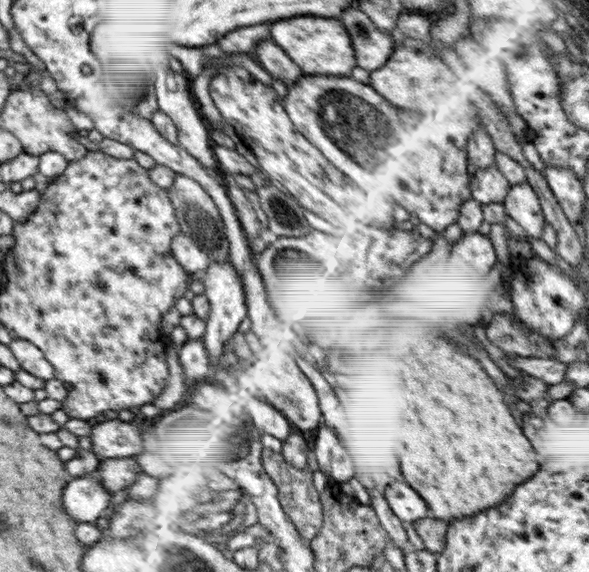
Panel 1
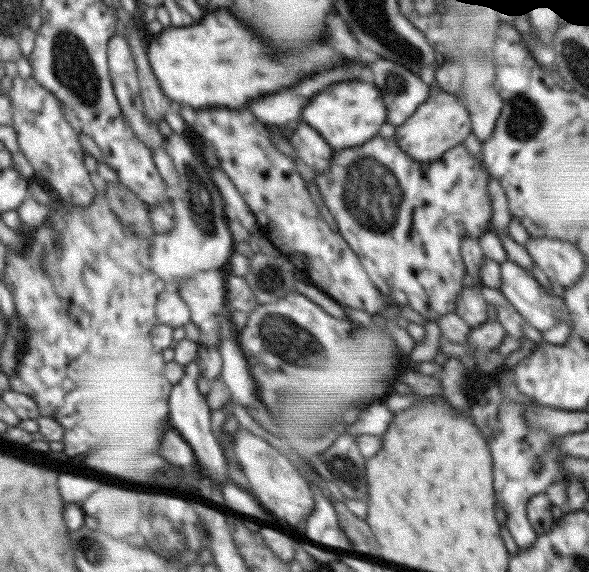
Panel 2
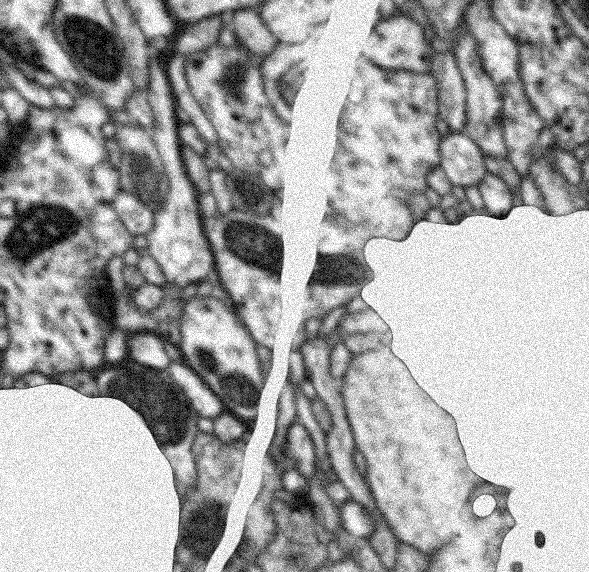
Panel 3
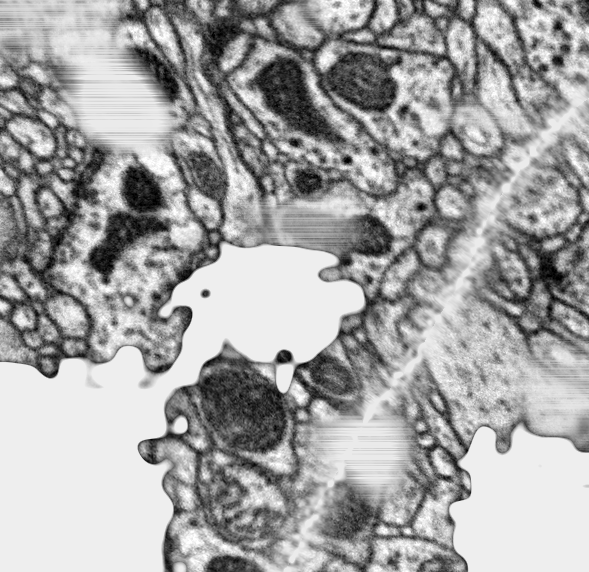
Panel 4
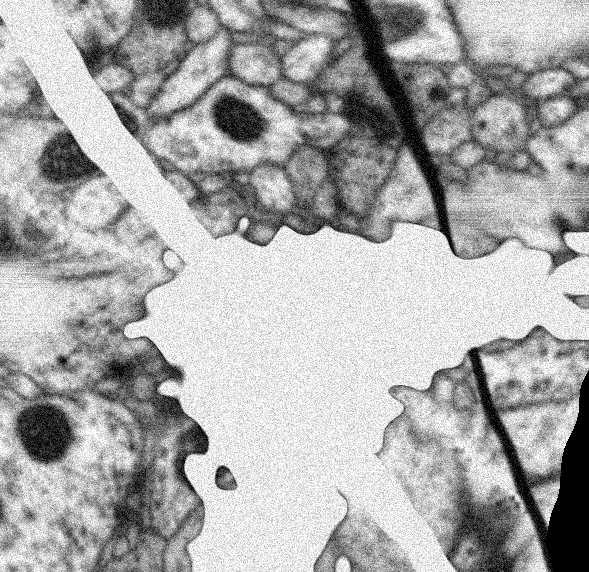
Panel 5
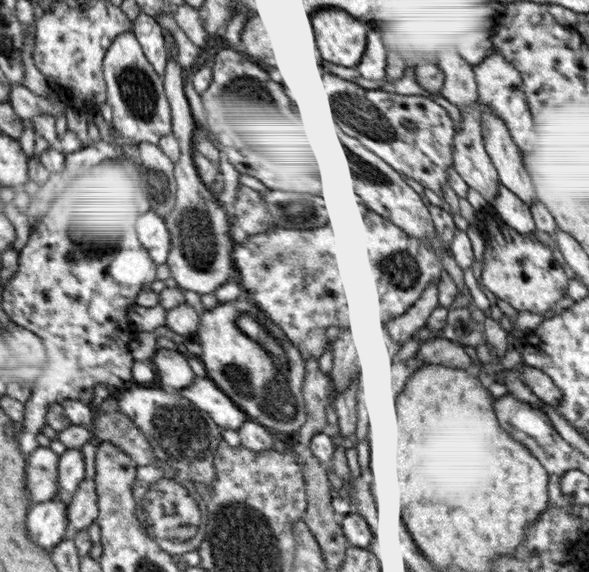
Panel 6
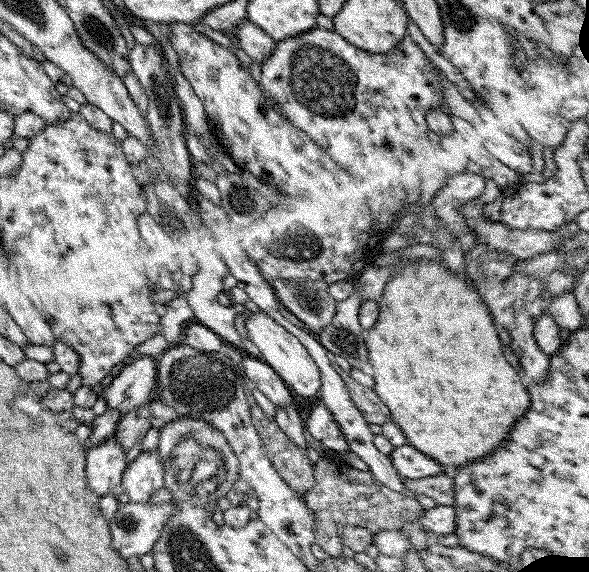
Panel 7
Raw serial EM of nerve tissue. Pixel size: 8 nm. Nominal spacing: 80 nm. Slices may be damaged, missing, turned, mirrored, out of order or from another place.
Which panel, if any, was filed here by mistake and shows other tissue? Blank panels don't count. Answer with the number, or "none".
5

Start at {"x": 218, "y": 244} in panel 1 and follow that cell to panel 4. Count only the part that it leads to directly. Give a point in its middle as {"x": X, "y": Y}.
{"x": 200, "y": 151}

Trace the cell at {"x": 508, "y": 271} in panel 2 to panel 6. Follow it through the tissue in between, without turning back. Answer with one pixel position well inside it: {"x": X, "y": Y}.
{"x": 511, "y": 209}

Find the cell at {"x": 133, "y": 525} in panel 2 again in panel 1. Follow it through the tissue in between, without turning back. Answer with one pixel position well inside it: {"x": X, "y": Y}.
{"x": 134, "y": 518}

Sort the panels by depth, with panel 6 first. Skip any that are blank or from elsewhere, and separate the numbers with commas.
6, 4, 3, 1, 7, 2

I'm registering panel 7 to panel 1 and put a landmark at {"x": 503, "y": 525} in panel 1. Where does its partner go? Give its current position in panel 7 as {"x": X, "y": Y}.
{"x": 515, "y": 472}

